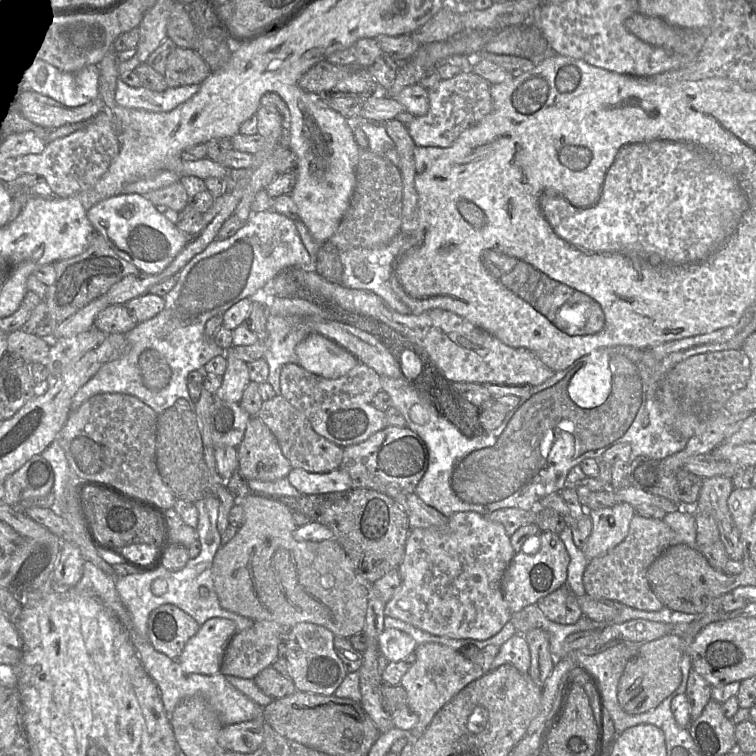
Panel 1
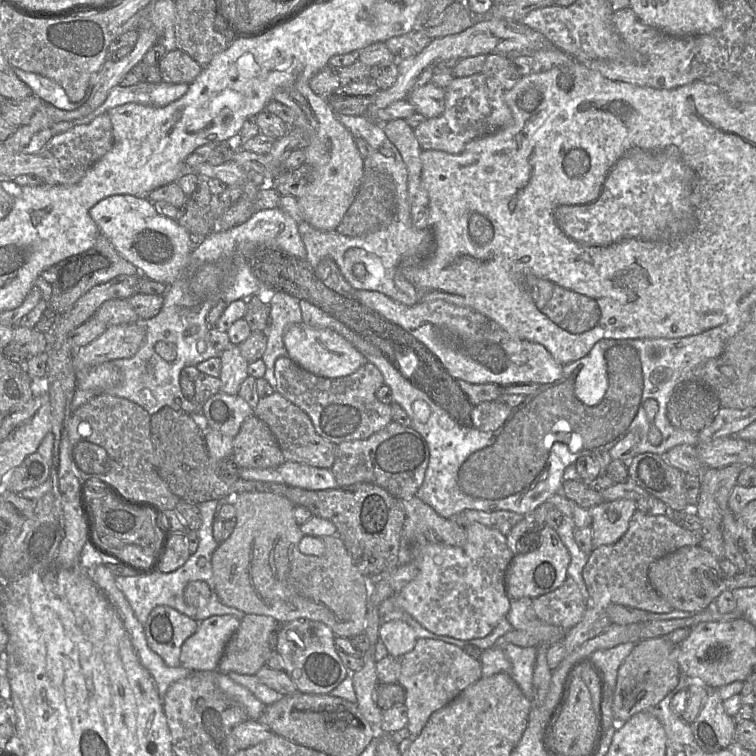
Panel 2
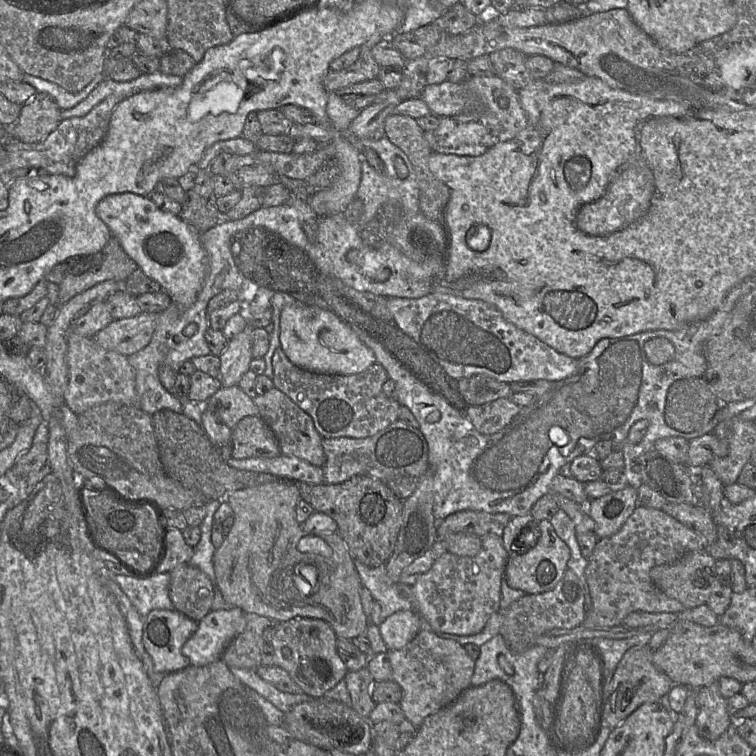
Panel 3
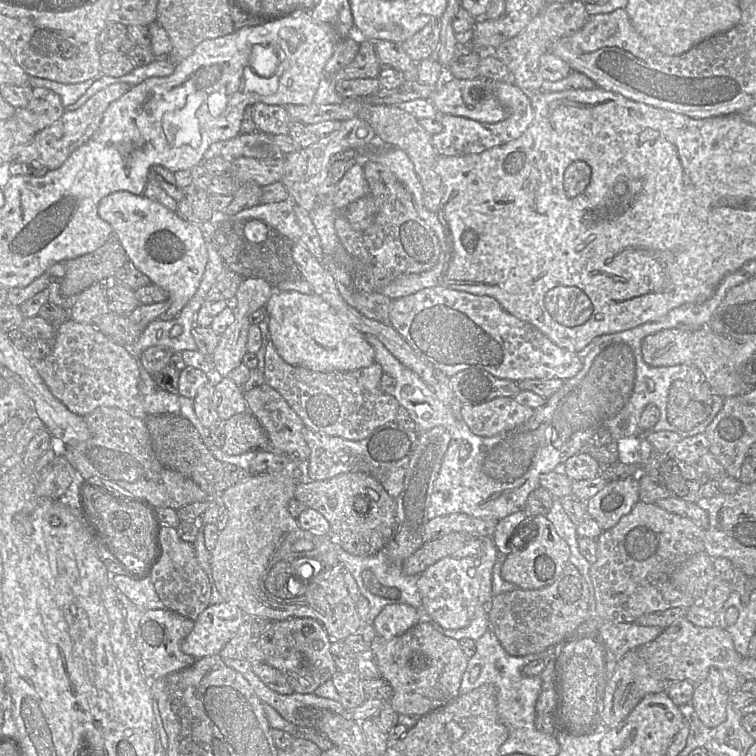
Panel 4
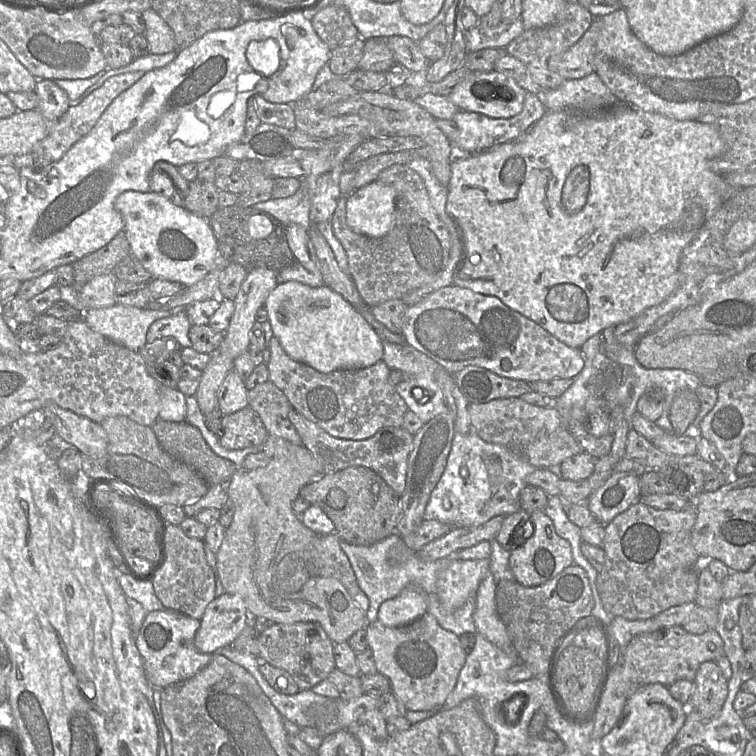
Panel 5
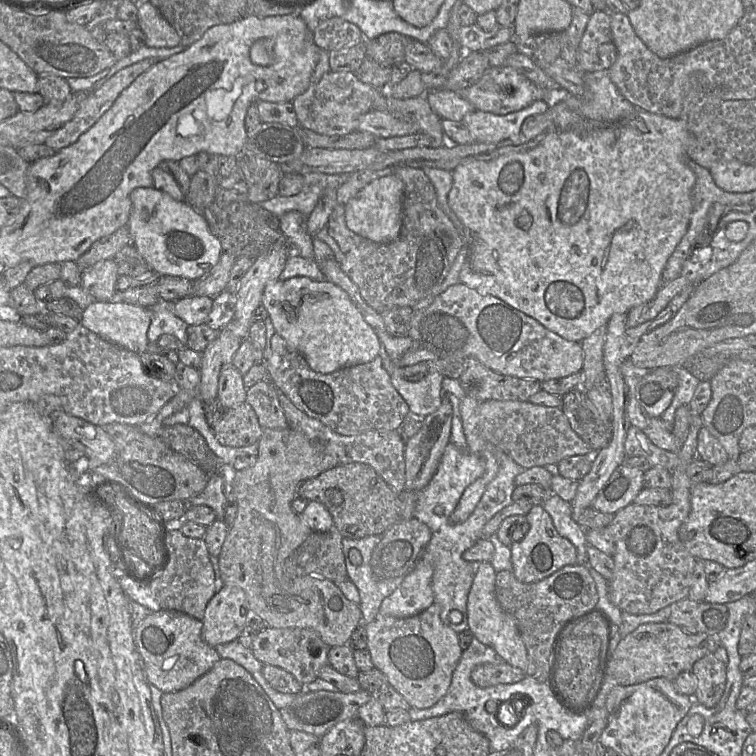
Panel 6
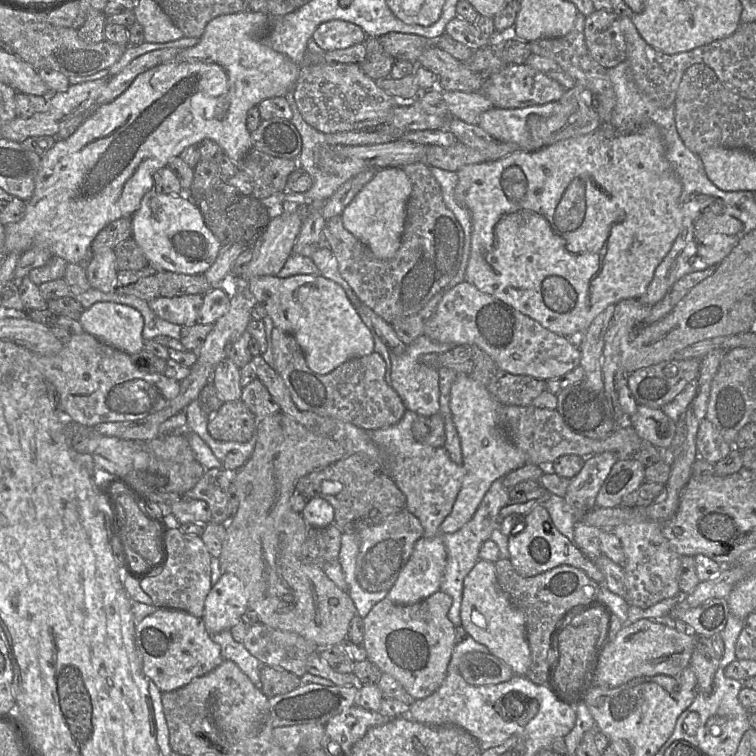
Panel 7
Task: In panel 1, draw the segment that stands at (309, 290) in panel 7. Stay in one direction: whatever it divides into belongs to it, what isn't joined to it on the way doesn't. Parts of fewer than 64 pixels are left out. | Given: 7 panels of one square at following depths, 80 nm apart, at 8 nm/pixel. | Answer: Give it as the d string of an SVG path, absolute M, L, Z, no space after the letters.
M315 332L301 341L295 352L302 368L329 379L346 375L359 363L349 351Z

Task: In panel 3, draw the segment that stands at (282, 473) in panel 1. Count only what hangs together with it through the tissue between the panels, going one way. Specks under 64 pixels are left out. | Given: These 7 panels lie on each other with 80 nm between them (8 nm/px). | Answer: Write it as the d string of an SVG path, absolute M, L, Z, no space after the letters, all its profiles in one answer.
M258 415L242 418L231 430L232 458L274 458L281 454L278 441Z

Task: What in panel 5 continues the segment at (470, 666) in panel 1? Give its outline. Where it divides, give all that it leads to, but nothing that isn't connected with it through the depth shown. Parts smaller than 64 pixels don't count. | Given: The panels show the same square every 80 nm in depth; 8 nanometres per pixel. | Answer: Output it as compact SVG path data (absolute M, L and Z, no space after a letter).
M426 612L402 626L388 627L378 619L365 627L377 671L388 678L393 694L408 711L439 709L452 692L466 653L459 636L442 628L434 615Z

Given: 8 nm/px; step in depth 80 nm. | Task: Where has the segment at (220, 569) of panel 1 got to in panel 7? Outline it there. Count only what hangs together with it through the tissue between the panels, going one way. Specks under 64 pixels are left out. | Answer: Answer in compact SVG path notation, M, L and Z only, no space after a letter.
M282 411L259 420L252 455L240 469L231 473L231 483L238 493L239 506L226 524L226 535L219 556L222 571L236 575L243 582L248 593L248 607L258 614L260 622L275 629L297 633L315 642L319 649L347 640L350 622L357 610L348 592L341 590L323 568L302 559L302 547L310 526L302 514L292 509L291 500L297 493L296 485L302 476L327 467L345 456L346 451L341 444L315 434Z

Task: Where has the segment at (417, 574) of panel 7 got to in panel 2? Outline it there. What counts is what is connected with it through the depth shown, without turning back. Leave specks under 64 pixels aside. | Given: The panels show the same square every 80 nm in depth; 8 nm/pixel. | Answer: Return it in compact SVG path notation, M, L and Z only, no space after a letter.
M395 619L380 624L379 639L390 656L400 659L414 648L417 637L406 622Z

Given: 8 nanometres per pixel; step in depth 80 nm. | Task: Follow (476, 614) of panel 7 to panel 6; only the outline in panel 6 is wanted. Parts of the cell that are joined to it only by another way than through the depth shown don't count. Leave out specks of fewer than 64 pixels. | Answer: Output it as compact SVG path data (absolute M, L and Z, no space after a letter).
M489 562L480 563L468 593L468 629L481 643L493 648L501 660L523 671L527 668L527 650L515 619L506 613L496 598L496 571Z

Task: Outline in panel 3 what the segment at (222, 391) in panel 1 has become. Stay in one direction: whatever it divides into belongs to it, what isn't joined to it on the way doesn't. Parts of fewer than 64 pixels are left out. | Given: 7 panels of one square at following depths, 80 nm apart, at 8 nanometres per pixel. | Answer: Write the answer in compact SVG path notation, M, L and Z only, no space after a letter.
M249 325L238 335L228 341L225 350L219 355L220 372L218 379L223 387L238 384L248 371L251 355L251 332Z

